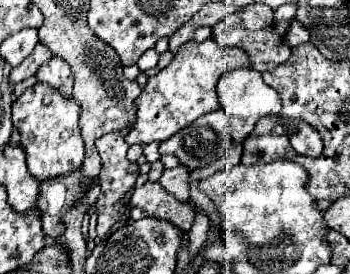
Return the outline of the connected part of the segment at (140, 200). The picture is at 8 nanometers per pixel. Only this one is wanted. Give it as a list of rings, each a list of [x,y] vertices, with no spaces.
[[[145,182],[143,186],[135,188],[131,194],[131,204],[143,208],[147,212],[147,216],[165,218],[165,220],[173,222],[187,234],[195,220],[195,210],[189,204],[177,202],[171,194],[167,194],[159,186],[159,182]]]

